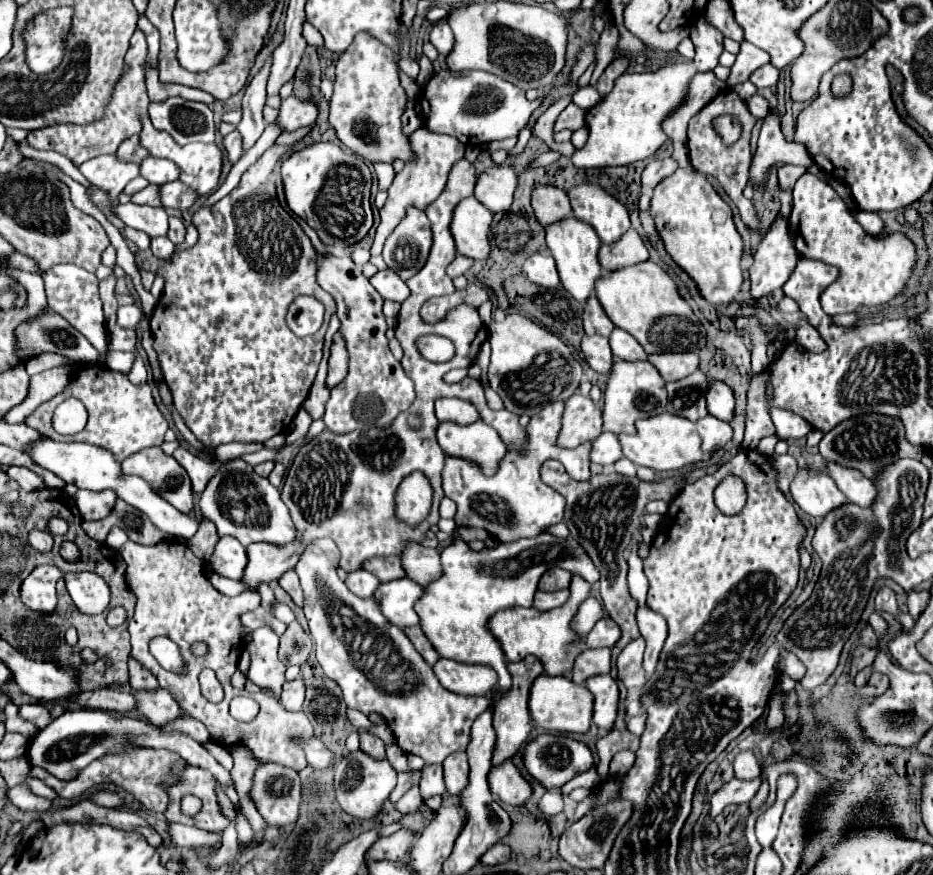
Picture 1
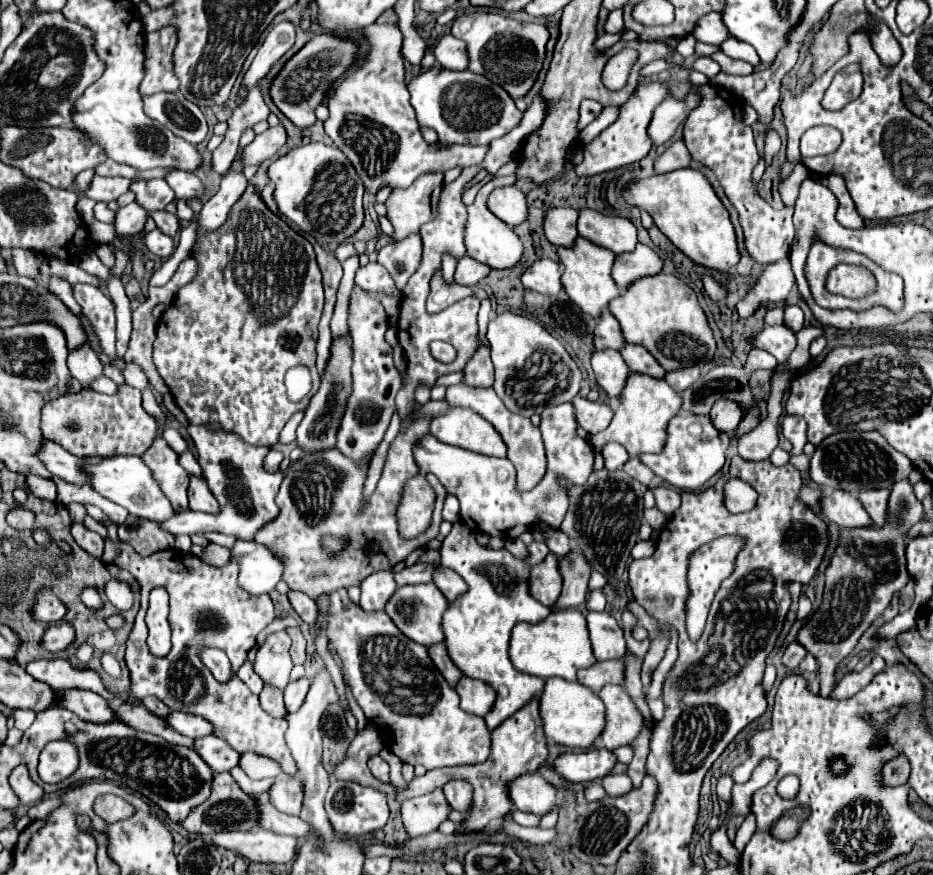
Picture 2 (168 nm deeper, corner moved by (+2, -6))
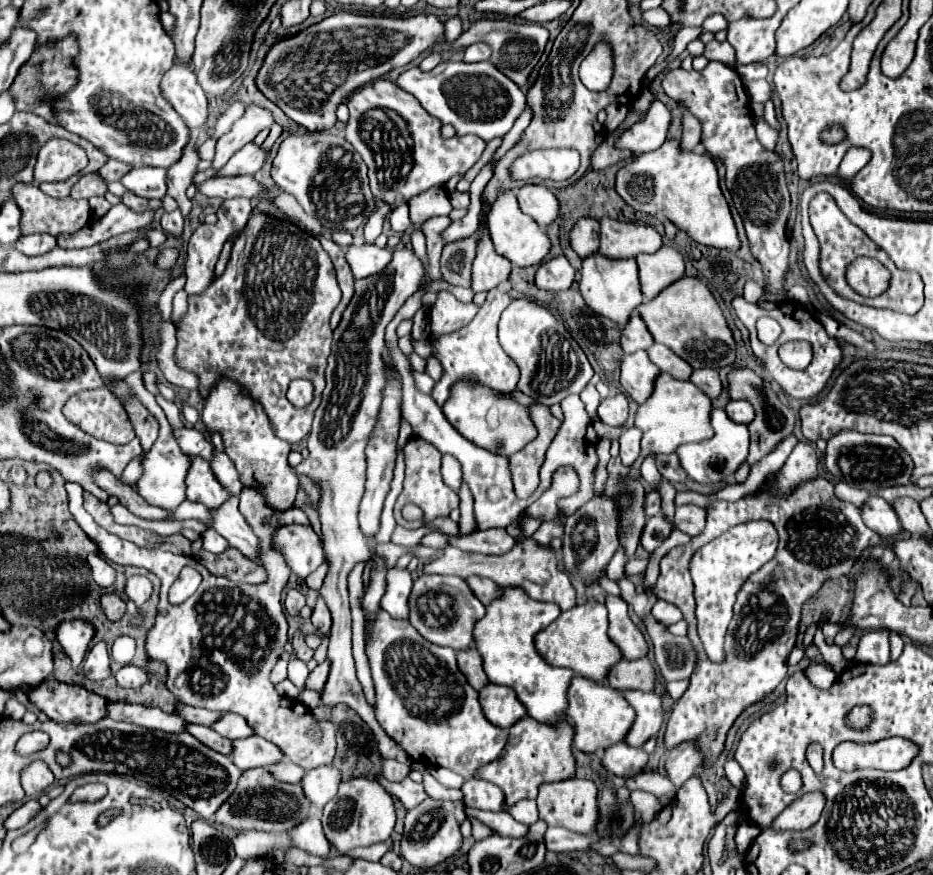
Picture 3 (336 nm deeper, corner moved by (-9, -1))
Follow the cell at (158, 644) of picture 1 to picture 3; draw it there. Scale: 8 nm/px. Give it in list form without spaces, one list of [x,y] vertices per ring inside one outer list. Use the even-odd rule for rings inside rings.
[[[183,568],[179,578],[169,588],[169,602],[171,604],[185,602],[197,590],[199,582],[201,582],[201,574],[199,572],[195,572],[193,568]]]

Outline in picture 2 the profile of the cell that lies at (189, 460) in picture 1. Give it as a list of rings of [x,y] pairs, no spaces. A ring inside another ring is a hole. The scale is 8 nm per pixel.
[[[192,477],[188,497],[190,497],[190,509],[192,511],[202,511],[202,513],[210,513],[210,515],[220,513],[220,505],[218,505],[216,497],[210,493],[208,485],[204,483],[204,479]]]

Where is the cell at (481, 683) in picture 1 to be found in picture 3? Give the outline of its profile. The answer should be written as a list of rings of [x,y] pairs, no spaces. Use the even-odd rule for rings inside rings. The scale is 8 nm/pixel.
[[[489,682],[479,692],[481,708],[485,712],[485,718],[501,728],[511,728],[519,718],[525,716],[525,708],[517,700],[515,692],[509,686],[499,686]]]

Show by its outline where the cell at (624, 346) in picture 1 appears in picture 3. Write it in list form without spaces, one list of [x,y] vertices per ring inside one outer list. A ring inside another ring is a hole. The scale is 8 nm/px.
[[[653,344],[649,350],[647,350],[647,356],[651,358],[651,362],[655,362],[655,366],[659,366],[661,372],[667,372],[679,380],[687,380],[693,372],[693,368],[681,360],[677,354],[673,354],[667,346],[663,344]]]

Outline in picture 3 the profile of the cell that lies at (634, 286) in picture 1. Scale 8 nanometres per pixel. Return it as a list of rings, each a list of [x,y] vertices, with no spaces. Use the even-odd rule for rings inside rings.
[[[683,276],[675,286],[667,286],[659,298],[643,302],[639,316],[649,328],[655,342],[671,348],[691,368],[723,368],[735,360],[735,340],[709,288],[693,276]]]

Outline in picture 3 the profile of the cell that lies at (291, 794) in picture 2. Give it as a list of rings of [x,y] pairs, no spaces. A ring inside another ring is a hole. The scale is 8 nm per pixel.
[[[319,766],[309,770],[303,780],[303,794],[307,794],[307,800],[317,806],[323,808],[337,792],[337,786],[341,782],[341,772],[333,766]]]

